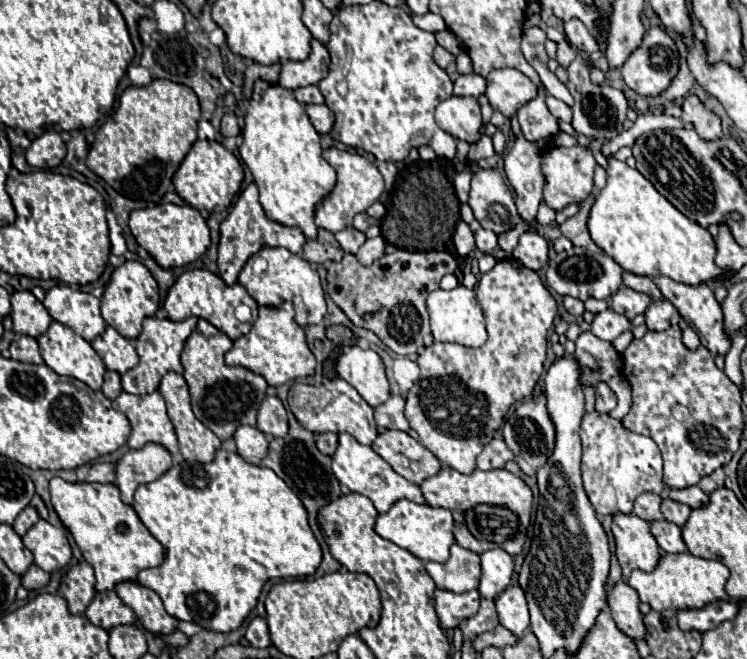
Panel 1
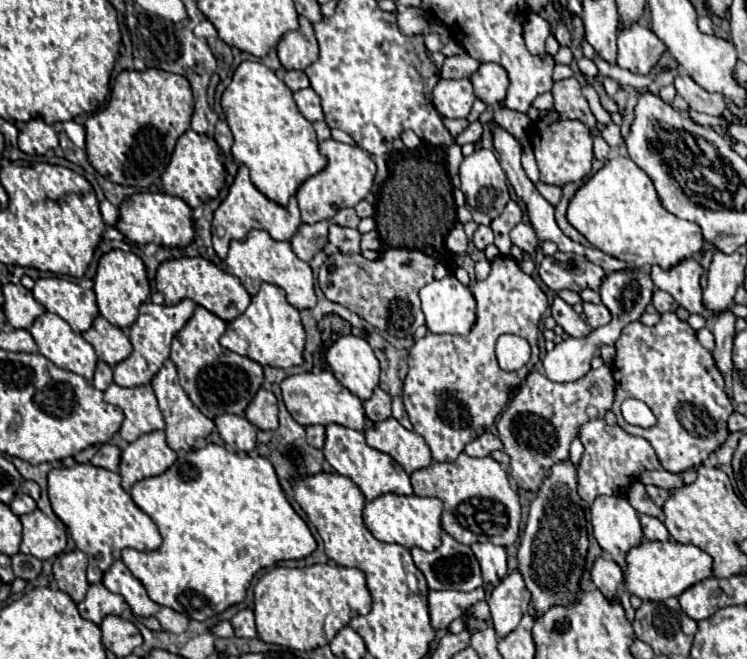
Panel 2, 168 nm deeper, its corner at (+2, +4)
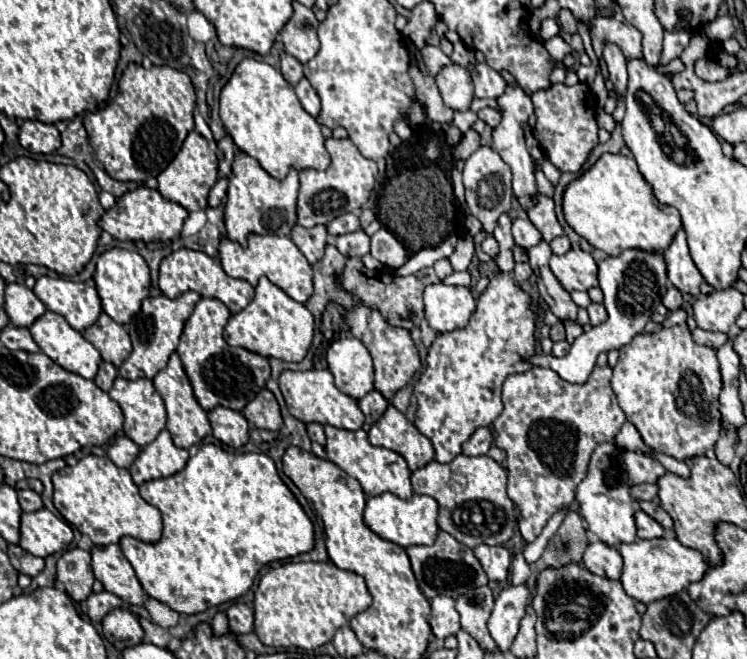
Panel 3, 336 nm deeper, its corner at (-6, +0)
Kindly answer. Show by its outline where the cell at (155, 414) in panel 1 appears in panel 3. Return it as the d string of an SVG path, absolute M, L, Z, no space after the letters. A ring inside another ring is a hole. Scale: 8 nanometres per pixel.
M117 376L117 380L113 382L113 388L109 390L109 396L121 406L123 410L123 432L139 446L147 446L151 444L159 432L165 428L167 422L167 412L165 412L165 404L163 398L157 394L155 386L151 380L141 378L141 380L125 380L121 376Z

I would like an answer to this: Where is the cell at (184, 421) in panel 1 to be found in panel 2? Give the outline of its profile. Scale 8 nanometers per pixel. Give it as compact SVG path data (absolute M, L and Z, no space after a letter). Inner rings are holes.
M167 360L163 364L163 368L153 376L153 382L151 382L153 390L155 390L155 396L159 400L159 408L163 412L163 418L165 418L165 434L167 434L167 444L179 452L191 452L195 448L195 442L197 438L207 438L213 430L215 430L215 422L209 420L207 416L203 416L195 406L193 402L187 398L185 390L181 388L179 384L179 378L177 378L177 368L171 360Z

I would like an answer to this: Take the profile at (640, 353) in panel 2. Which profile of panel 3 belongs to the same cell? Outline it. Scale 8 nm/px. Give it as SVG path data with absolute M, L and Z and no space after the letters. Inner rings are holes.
M687 324L663 328L657 334L637 334L625 344L613 368L611 388L627 420L657 452L689 460L711 450L721 434L719 360L713 348L693 342Z

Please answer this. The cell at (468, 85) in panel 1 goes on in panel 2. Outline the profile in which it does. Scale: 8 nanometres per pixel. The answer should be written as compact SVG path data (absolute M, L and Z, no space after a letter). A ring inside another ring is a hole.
M463 54L463 56L451 56L443 62L443 68L441 68L441 78L445 80L459 80L459 78L471 78L473 72L477 72L479 68L479 60L471 58L469 54Z

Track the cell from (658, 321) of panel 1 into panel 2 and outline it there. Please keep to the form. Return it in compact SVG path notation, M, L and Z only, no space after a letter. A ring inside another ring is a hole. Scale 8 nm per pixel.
M655 290L653 292L653 308L659 312L659 314L665 314L665 312L673 312L675 310L675 300L671 294L663 292L663 290Z

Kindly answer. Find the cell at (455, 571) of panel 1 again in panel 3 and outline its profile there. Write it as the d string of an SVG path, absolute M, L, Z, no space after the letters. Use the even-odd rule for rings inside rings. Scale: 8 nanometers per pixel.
M437 532L437 540L431 546L409 546L407 556L411 558L411 568L413 574L419 582L419 588L423 590L425 598L431 600L435 596L451 596L457 598L461 596L467 588L473 586L485 586L487 576L475 558L471 548L465 548L465 544L457 542L451 534L447 532Z

